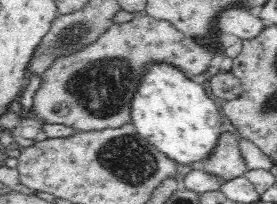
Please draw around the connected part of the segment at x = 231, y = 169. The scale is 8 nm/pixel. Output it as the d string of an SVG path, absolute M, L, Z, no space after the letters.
M223 133L214 154L199 168L203 172L213 173L223 180L233 180L244 176L248 171L245 157L241 154L238 134Z

